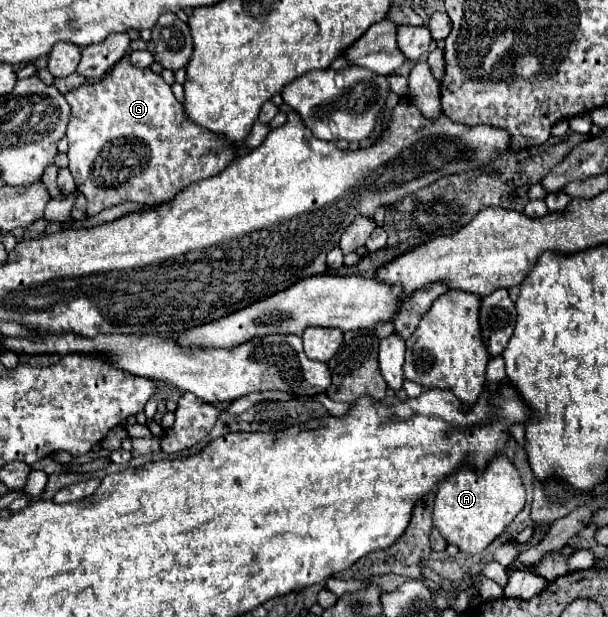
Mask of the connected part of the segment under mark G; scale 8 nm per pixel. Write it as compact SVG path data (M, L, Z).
M124 56L102 80L94 84L88 82L76 90L66 92L66 100L72 108L66 132L66 138L70 142L68 168L76 180L78 190L88 200L88 212L102 212L104 208L122 202L168 202L188 184L220 174L224 168L228 168L238 152L236 144L226 140L226 136L214 134L204 126L192 122L162 76L154 74L150 68L132 66L128 56Z

